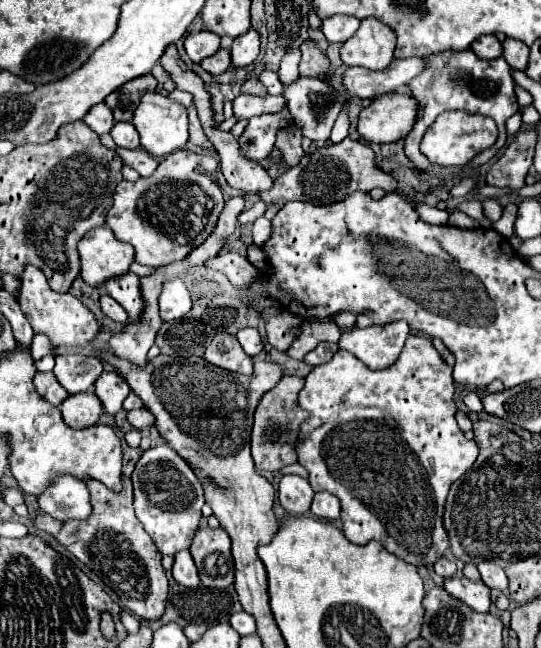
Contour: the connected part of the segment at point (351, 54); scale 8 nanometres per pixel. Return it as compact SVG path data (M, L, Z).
M376 18L360 22L356 34L340 48L340 58L346 66L362 66L368 70L382 70L394 58L396 36Z

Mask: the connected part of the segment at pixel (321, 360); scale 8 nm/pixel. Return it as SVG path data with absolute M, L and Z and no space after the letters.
M320 342L312 352L306 354L304 362L310 364L310 366L320 366L320 364L326 364L332 360L332 356L336 354L338 350L338 344L332 344L332 342Z

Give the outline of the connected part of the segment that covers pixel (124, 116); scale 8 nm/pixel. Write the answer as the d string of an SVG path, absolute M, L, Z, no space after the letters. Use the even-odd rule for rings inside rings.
M152 74L138 76L138 80L130 80L130 84L124 84L118 88L118 92L112 92L106 96L106 104L114 112L114 120L132 120L132 112L138 106L138 100L144 92L156 90L156 78Z

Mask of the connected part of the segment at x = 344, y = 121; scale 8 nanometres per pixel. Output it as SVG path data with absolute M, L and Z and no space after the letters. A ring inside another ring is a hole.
M342 106L334 126L332 126L332 132L330 132L330 142L340 142L348 136L348 126L350 126L350 118L348 118L348 106Z

